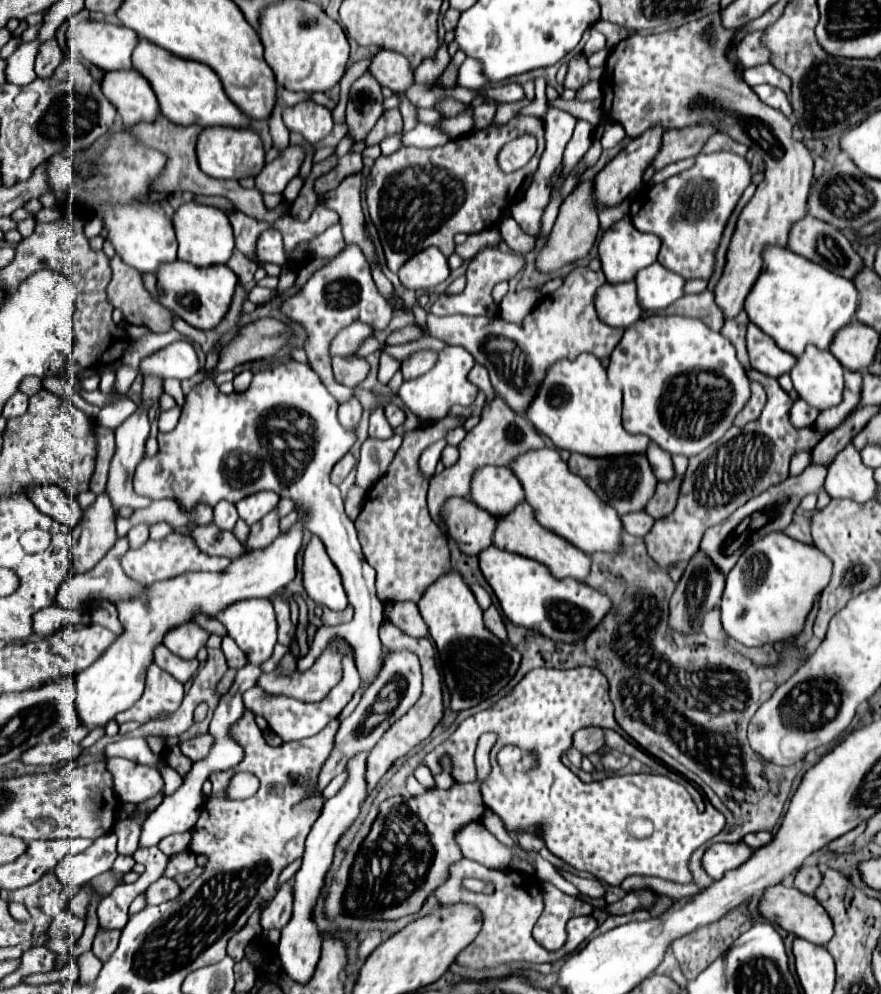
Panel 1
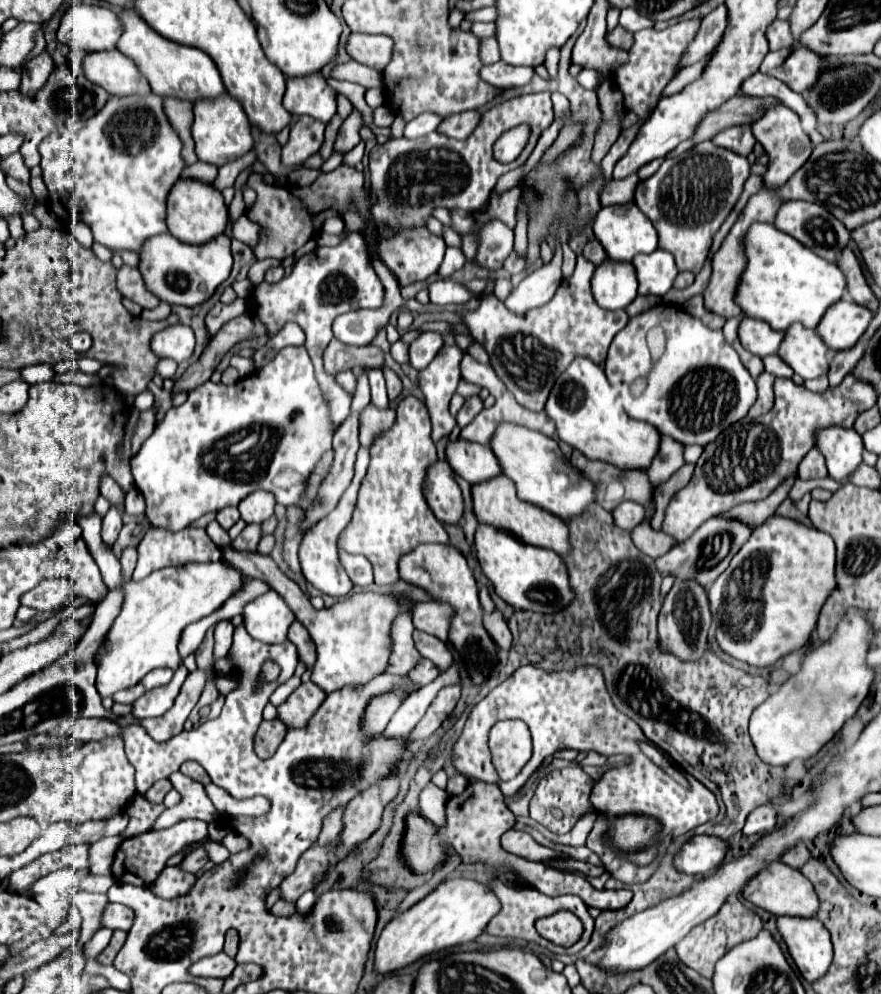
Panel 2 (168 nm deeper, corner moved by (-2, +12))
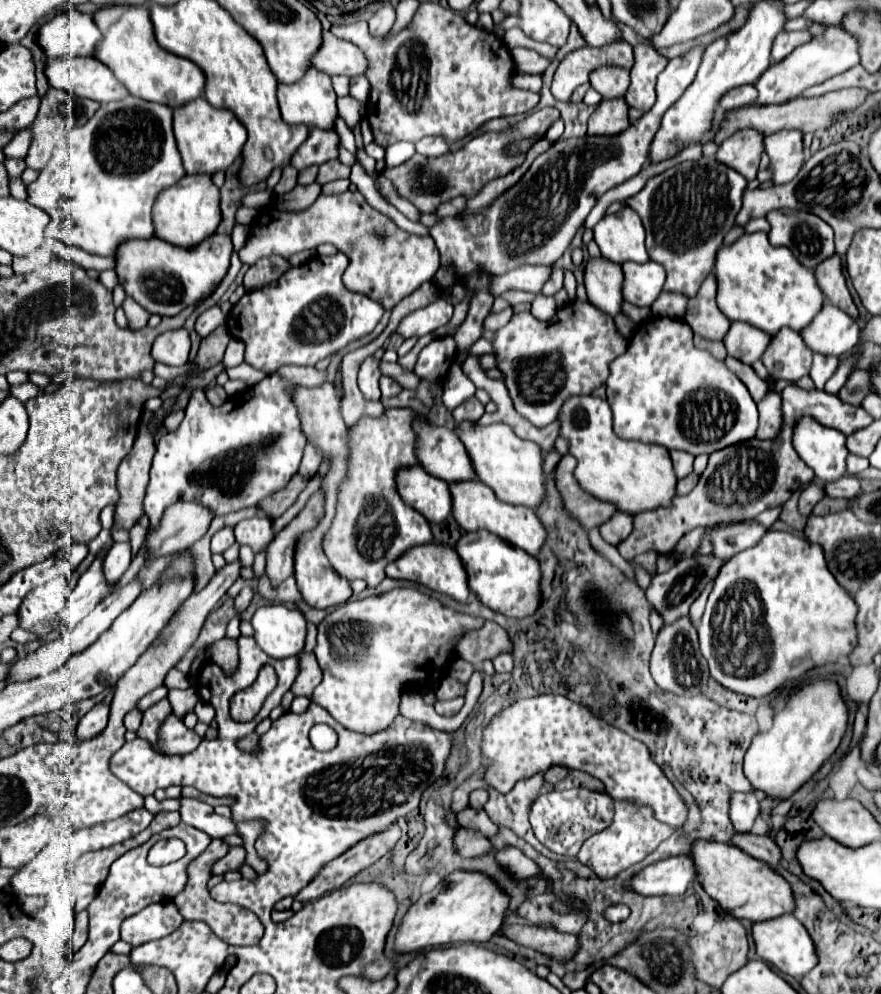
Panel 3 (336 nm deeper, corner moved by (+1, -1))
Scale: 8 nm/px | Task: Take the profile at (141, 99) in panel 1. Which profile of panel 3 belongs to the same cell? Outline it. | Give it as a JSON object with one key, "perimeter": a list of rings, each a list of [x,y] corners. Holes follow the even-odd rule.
{"perimeter":[[[61,56],[61,58],[47,58],[45,62],[45,76],[47,82],[57,88],[57,90],[65,90],[71,96],[79,96],[79,98],[89,98],[95,102],[111,102],[111,100],[121,100],[125,98],[129,92],[127,88],[115,80],[115,76],[109,72],[109,68],[105,68],[105,64],[101,64],[97,58],[87,56],[87,58],[69,58],[69,56]]]}

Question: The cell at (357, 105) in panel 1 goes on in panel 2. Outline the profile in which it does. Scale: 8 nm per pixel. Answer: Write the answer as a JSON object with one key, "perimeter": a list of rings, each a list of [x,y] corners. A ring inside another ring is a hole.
{"perimeter":[[[354,107],[352,113],[344,119],[344,123],[342,123],[340,131],[338,131],[338,139],[336,139],[336,143],[334,143],[334,149],[346,153],[348,149],[356,147],[356,145],[360,143],[360,129],[362,129],[362,127],[364,127],[364,117],[362,117],[362,113]]]}

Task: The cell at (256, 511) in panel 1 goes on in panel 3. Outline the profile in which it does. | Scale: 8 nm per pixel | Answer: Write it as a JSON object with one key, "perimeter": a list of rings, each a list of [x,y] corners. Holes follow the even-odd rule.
{"perimeter":[[[247,518],[241,520],[235,526],[235,538],[239,546],[249,546],[253,554],[259,554],[261,550],[267,550],[271,544],[275,532],[273,532],[273,520],[271,518]]]}

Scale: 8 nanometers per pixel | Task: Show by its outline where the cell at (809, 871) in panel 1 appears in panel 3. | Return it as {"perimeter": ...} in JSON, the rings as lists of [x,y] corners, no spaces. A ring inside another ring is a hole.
{"perimeter":[[[735,832],[731,842],[741,848],[743,852],[747,852],[749,856],[757,858],[757,860],[763,860],[763,862],[773,862],[773,864],[779,864],[779,858],[781,858],[781,850],[777,848],[777,844],[769,838],[769,836],[757,836],[753,832]]]}

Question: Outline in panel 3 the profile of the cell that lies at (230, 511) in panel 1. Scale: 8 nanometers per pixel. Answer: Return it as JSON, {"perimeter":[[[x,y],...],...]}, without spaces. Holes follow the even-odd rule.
{"perimeter":[[[223,528],[219,530],[213,538],[211,538],[211,552],[213,554],[223,554],[229,546],[235,544],[235,536],[233,536],[233,528]]]}

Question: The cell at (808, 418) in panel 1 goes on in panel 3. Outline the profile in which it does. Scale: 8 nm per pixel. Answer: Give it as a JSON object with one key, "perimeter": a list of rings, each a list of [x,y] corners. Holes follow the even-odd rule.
{"perimeter":[[[813,354],[813,366],[811,366],[811,378],[815,382],[815,388],[821,390],[823,384],[835,374],[839,368],[839,358],[833,356],[823,356],[823,354]]]}

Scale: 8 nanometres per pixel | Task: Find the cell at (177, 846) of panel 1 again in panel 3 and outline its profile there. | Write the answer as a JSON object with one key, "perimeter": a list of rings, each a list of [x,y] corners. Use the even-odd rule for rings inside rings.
{"perimeter":[[[179,822],[175,828],[169,828],[169,830],[163,830],[155,836],[151,836],[149,842],[129,850],[127,854],[123,854],[121,858],[117,858],[113,864],[111,864],[111,870],[109,870],[109,876],[107,880],[103,882],[99,894],[95,896],[95,900],[89,904],[89,940],[85,942],[85,946],[73,956],[73,962],[71,962],[71,968],[75,968],[75,976],[81,974],[83,970],[87,968],[93,968],[109,950],[111,946],[119,940],[119,926],[125,918],[137,914],[139,910],[143,910],[145,906],[149,904],[155,904],[155,902],[167,902],[167,900],[173,900],[179,892],[183,892],[183,888],[187,886],[187,866],[191,860],[195,860],[201,852],[205,852],[205,848],[209,846],[211,842],[211,836],[193,828],[193,826],[187,826],[185,822]],[[161,838],[181,838],[187,846],[187,854],[173,862],[173,864],[167,864],[167,866],[161,866],[161,868],[155,868],[155,866],[149,866],[147,864],[147,852],[149,848],[161,840]]]}

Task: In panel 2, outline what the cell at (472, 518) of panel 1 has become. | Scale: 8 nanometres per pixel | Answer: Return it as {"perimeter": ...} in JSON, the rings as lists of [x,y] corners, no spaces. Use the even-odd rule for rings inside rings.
{"perimeter":[[[438,461],[424,479],[424,495],[440,523],[464,523],[464,497],[446,461]]]}

